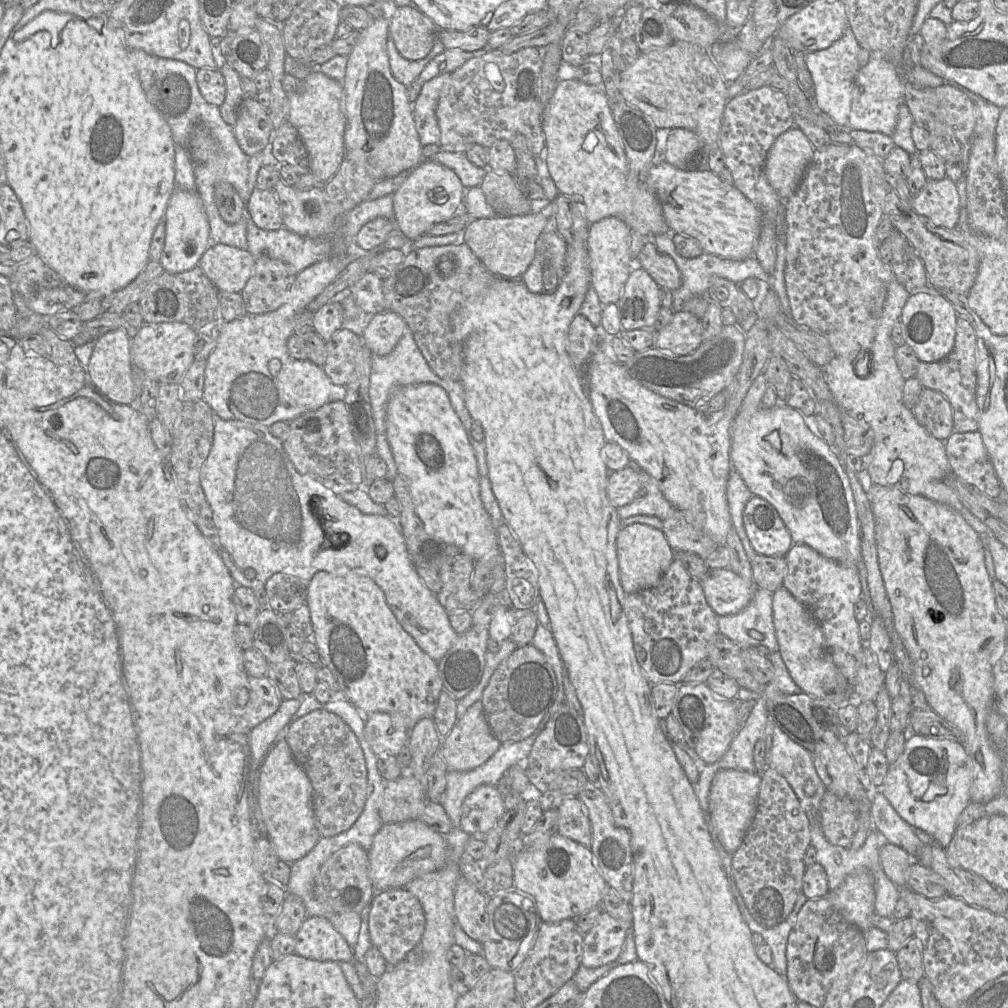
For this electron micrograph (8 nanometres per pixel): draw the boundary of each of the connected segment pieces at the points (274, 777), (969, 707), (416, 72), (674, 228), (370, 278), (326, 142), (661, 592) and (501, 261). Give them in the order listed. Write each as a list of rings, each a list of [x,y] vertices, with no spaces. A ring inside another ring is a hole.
[[[286,740],[270,749],[263,761],[259,785],[259,806],[268,830],[268,838],[280,860],[289,864],[304,857],[319,841],[313,811],[313,786],[294,759]]]
[[[873,484],[869,491],[869,498],[874,516],[878,561],[886,593],[892,606],[894,625],[913,663],[911,684],[914,688],[919,688],[923,691],[927,703],[935,713],[960,732],[959,743],[963,745],[971,760],[970,799],[973,802],[985,804],[1002,792],[1002,758],[988,735],[986,718],[989,712],[994,709],[995,703],[994,664],[991,663],[991,653],[999,643],[1007,641],[1007,620],[1003,618],[996,607],[992,580],[985,567],[984,547],[981,539],[961,514],[946,505],[934,502],[923,496],[908,494],[895,486]]]
[[[390,33],[387,40],[387,51],[391,72],[393,77],[404,86],[408,86],[416,80],[426,65],[444,50],[444,45],[440,39],[436,37],[432,50],[425,58],[416,61],[408,60],[398,52],[393,39],[390,37]]]
[[[666,161],[653,163],[647,187],[658,199],[670,232],[696,239],[703,251],[716,256],[743,260],[754,255],[761,227],[761,213],[734,185],[723,183],[706,168],[679,169]]]
[[[367,272],[350,287],[350,292],[364,315],[372,316],[386,310],[382,283],[383,280],[375,273]]]
[[[315,69],[302,82],[297,81],[297,91],[288,97],[290,101],[288,122],[296,128],[308,152],[310,172],[320,182],[327,183],[337,172],[346,155],[345,96],[342,83]]]
[[[674,558],[660,583],[653,588],[626,596],[626,612],[631,630],[636,659],[648,681],[652,684],[669,682],[679,685],[684,676],[701,660],[706,659],[709,645],[718,631],[719,616],[708,605],[701,581],[693,578],[682,562]]]
[[[541,202],[526,215],[494,216],[492,218],[470,219],[461,233],[461,240],[496,277],[508,280],[522,280],[522,276],[537,253],[540,235],[552,225],[555,203]]]

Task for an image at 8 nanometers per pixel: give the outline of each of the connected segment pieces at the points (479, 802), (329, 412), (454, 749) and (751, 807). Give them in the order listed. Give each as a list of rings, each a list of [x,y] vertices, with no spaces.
[[[483,784],[466,796],[461,807],[460,828],[474,835],[474,839],[484,839],[505,813],[504,796],[495,785]]]
[[[344,401],[330,402],[289,421],[289,432],[283,440],[283,447],[299,473],[311,476],[335,494],[367,488],[361,452],[350,432]]]
[[[482,701],[475,702],[441,740],[440,753],[448,770],[469,771],[486,762],[500,747],[485,717]]]
[[[735,769],[719,770],[713,778],[709,793],[709,824],[718,841],[730,854],[739,848],[756,813],[761,774]]]

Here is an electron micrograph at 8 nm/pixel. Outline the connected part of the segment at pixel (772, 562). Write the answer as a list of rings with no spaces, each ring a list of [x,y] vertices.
[[[755,554],[751,558],[752,581],[755,587],[775,592],[783,586],[787,573],[787,562],[784,556],[765,556]]]

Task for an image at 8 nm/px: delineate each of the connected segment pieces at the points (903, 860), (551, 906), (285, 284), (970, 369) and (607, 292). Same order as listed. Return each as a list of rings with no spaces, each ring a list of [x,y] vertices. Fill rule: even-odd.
[[[885,843],[879,849],[879,859],[886,876],[899,888],[906,885],[906,871],[917,857],[912,857],[901,847],[892,843]]]
[[[558,833],[542,847],[518,853],[513,859],[513,873],[514,886],[533,896],[542,921],[548,923],[576,919],[584,912],[601,906],[607,886],[594,864],[590,847]]]
[[[256,259],[253,273],[241,291],[247,314],[269,313],[286,303],[297,275],[281,260]]]
[[[958,315],[956,335],[953,349],[942,360],[935,362],[919,362],[915,377],[923,388],[940,392],[950,403],[953,415],[953,432],[973,432],[978,430],[979,409],[976,402],[976,366],[977,343],[976,335],[971,324]]]
[[[607,217],[589,226],[585,246],[589,255],[591,286],[603,306],[618,303],[635,266],[630,255],[630,240],[629,227],[617,217]]]

